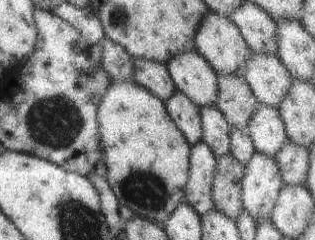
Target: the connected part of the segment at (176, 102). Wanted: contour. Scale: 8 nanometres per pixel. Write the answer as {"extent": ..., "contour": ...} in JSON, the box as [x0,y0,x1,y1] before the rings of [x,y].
{"extent":[164,90,202,147],"contour":[[[176,90],[164,105],[190,147],[202,140],[200,109],[191,102],[191,99]]]}

